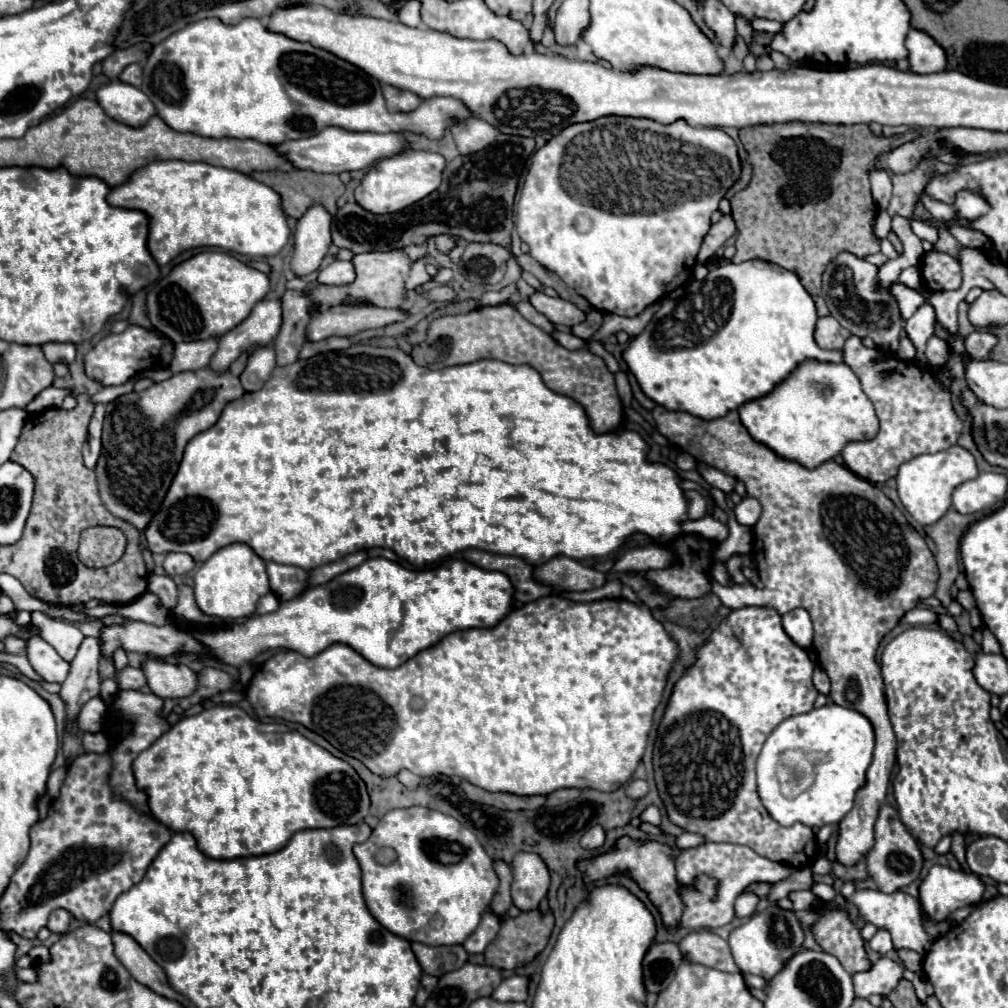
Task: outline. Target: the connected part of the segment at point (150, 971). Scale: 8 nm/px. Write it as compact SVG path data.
M113 932L111 938L113 938L113 952L115 952L117 960L129 970L129 974L135 980L139 980L141 984L145 984L147 988L155 990L157 994L161 994L165 998L179 1000L181 1004L189 1006L187 1000L183 1000L183 996L177 994L169 986L169 982L165 978L165 972L151 960L151 956L129 934Z

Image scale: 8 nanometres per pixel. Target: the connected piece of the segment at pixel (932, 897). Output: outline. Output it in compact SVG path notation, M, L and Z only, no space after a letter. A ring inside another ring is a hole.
M935 864L919 888L919 898L927 916L945 920L953 910L979 902L983 892L985 884L977 874Z

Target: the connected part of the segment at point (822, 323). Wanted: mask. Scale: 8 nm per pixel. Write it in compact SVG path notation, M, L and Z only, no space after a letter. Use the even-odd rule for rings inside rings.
M825 316L817 320L817 330L815 330L815 342L825 348L825 350L841 350L847 336L851 336L851 332L847 332L833 316Z

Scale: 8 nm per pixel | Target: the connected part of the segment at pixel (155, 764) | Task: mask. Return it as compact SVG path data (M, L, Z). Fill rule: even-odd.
M211 706L203 710L197 716L187 716L179 720L169 732L165 732L155 744L151 744L145 752L141 752L135 762L133 762L133 772L137 786L149 796L149 808L151 814L165 824L169 830L175 832L191 832L197 838L197 844L203 854L217 858L217 860L231 860L231 858L243 858L243 856L261 856L261 854L273 854L281 850L289 838L307 828L333 828L333 826L343 826L343 824L357 824L369 814L369 794L365 788L365 782L359 778L359 774L341 758L335 758L331 752L325 748L317 746L315 742L307 740L303 734L297 730L289 730L285 724L277 722L259 722L251 718L245 710L237 706Z

